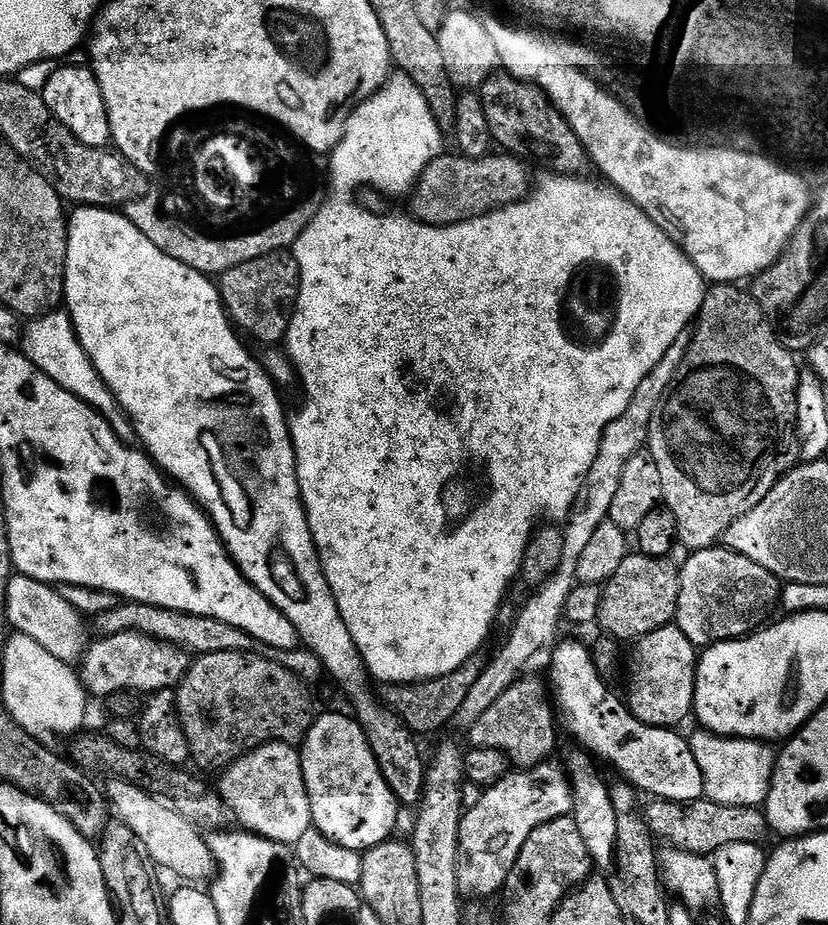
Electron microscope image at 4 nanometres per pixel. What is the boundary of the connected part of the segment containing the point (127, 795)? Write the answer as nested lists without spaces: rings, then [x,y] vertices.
[[[110,780],[107,781],[106,788],[115,815],[130,828],[153,865],[161,864],[162,867],[177,872],[184,882],[200,882],[196,880],[204,880],[209,875],[208,880],[217,871],[216,860],[199,830],[176,813],[171,803],[144,792],[138,785],[132,785],[128,781]]]

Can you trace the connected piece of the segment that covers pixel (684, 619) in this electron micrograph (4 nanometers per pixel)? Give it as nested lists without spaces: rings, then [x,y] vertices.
[[[723,546],[702,549],[687,558],[684,569],[681,567],[678,572],[680,593],[674,624],[696,649],[727,640],[743,640],[769,619],[768,611],[779,602],[782,589],[781,580],[770,570]]]

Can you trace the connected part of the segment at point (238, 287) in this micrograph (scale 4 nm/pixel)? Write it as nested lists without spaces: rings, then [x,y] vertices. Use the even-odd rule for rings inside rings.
[[[284,249],[282,251],[276,251],[274,254],[264,255],[262,258],[252,259],[248,263],[240,263],[236,267],[232,267],[228,271],[224,271],[218,278],[218,295],[221,299],[223,307],[225,307],[229,313],[229,319],[233,325],[240,329],[243,333],[247,332],[258,341],[264,344],[274,344],[270,346],[276,346],[276,343],[280,343],[287,337],[288,330],[288,316],[282,309],[272,308],[278,302],[284,304],[293,303],[299,295],[300,289],[300,267],[298,266],[297,258],[293,251]],[[263,304],[266,310],[260,310],[260,306]]]

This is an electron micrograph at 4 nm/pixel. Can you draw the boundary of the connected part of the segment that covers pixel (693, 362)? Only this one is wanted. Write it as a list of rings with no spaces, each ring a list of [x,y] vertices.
[[[717,284],[709,291],[705,298],[704,306],[700,311],[698,323],[695,325],[695,328],[697,328],[696,330],[694,328],[694,331],[691,333],[692,343],[688,348],[688,353],[685,355],[681,368],[677,372],[676,380],[682,380],[690,372],[690,368],[696,368],[696,366],[702,366],[702,364],[714,364],[714,362],[740,364],[748,372],[756,374],[756,378],[768,388],[770,402],[774,402],[774,408],[780,408],[782,424],[796,424],[796,396],[794,388],[799,388],[800,374],[794,374],[792,367],[795,364],[790,364],[786,354],[772,342],[773,334],[768,334],[766,328],[760,322],[762,314],[756,314],[756,312],[752,314],[748,310],[748,308],[756,308],[758,306],[752,306],[755,299],[748,290],[746,290],[746,298],[744,298],[744,291],[743,287],[736,284]]]

